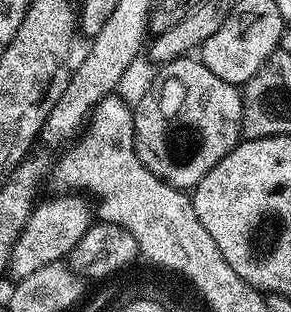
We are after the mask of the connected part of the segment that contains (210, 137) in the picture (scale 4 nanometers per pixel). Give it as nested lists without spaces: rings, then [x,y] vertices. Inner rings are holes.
[[[197,57],[165,63],[142,94],[134,112],[134,147],[148,172],[178,190],[189,191],[242,138],[239,87],[220,80]]]

